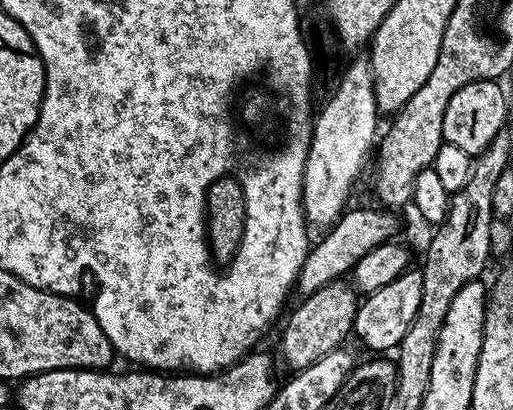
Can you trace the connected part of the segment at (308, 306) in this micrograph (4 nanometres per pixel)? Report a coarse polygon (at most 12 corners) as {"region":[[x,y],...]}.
{"region":[[337,280],[296,306],[280,350],[305,370],[353,333],[358,297]]}

